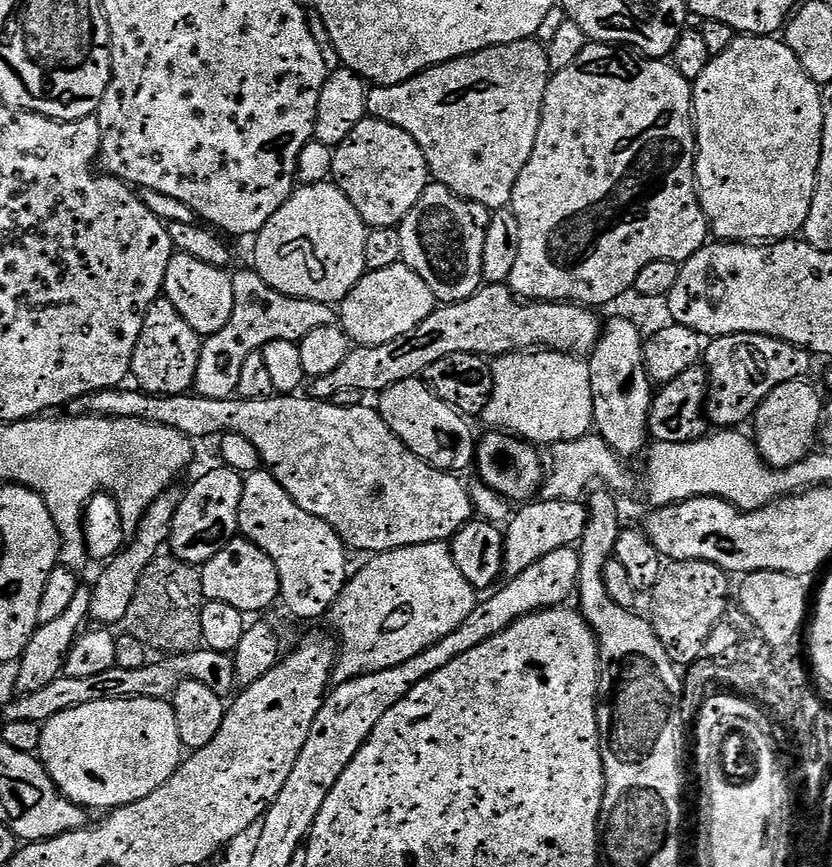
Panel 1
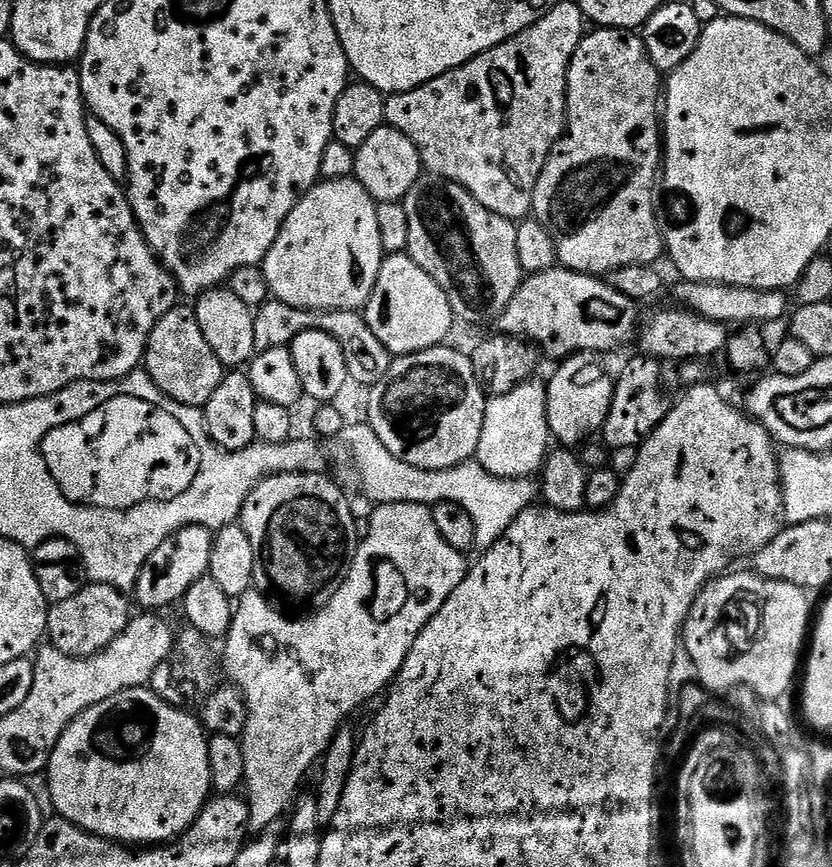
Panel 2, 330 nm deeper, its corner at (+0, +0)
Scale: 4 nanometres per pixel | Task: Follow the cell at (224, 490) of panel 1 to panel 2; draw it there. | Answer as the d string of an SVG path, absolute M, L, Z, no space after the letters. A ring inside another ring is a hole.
M191 524L179 528L173 536L166 538L154 554L145 562L140 571L140 577L134 589L134 600L141 604L144 610L164 610L171 604L179 605L183 601L186 590L198 582L198 578L209 575L210 554L214 532L211 528L204 528L200 524Z

